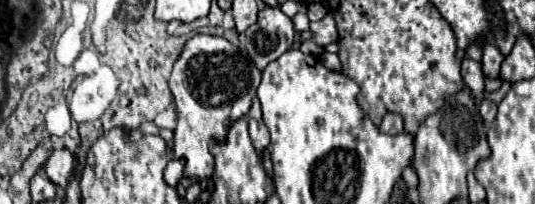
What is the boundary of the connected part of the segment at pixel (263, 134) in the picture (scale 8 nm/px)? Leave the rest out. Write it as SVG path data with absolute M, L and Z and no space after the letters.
M253 99L251 111L249 111L249 135L251 135L253 147L259 153L259 159L263 161L263 151L269 147L269 129L261 119L261 105L257 99Z

